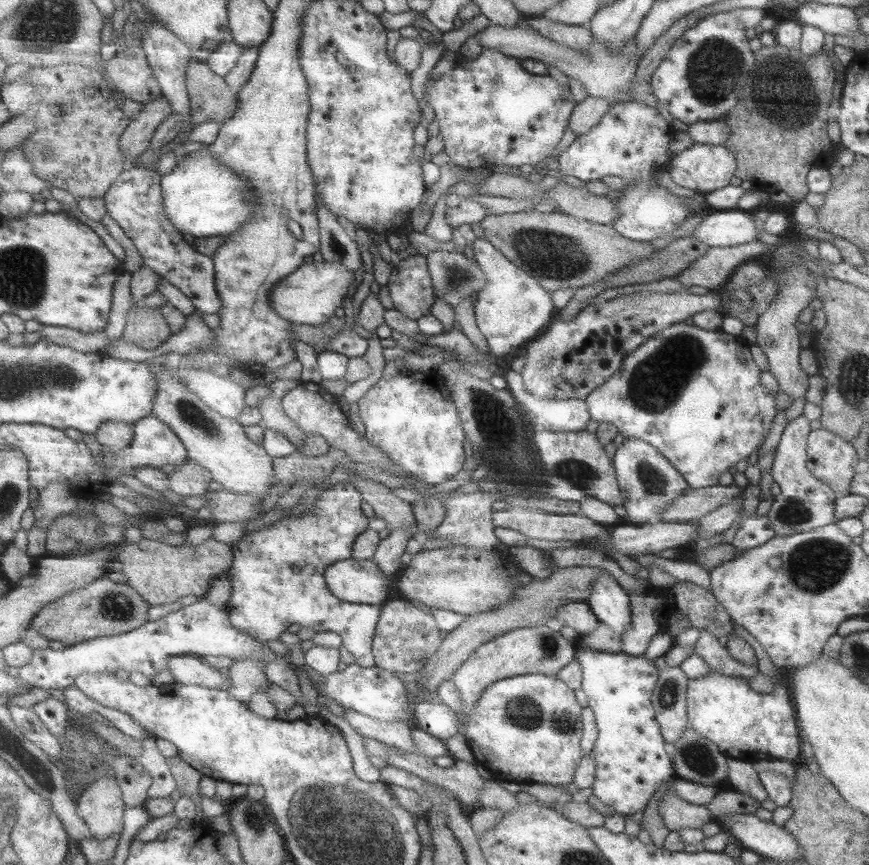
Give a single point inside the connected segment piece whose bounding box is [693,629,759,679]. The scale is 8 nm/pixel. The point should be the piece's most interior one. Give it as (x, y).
(716, 656)

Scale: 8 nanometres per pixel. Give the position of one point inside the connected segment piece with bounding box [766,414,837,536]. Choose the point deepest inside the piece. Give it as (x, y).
(804, 503)

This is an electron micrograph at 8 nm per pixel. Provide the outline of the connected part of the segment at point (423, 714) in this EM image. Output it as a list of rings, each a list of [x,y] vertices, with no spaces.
[[[416,701],[416,728],[446,741],[459,732],[460,718],[447,704],[442,702]]]

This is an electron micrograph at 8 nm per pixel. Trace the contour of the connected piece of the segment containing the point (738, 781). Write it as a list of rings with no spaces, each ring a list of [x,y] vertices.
[[[727,757],[726,764],[726,779],[735,791],[748,794],[759,803],[767,798],[766,790],[758,779],[758,772],[753,770],[751,763]]]

